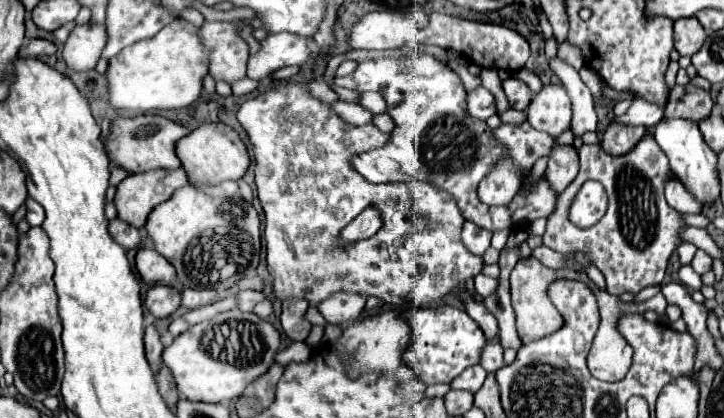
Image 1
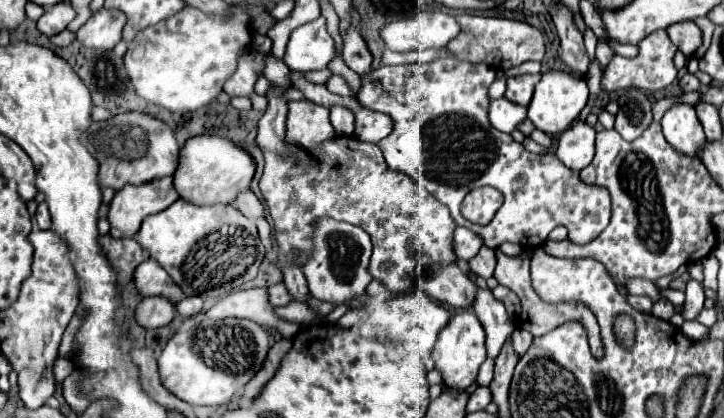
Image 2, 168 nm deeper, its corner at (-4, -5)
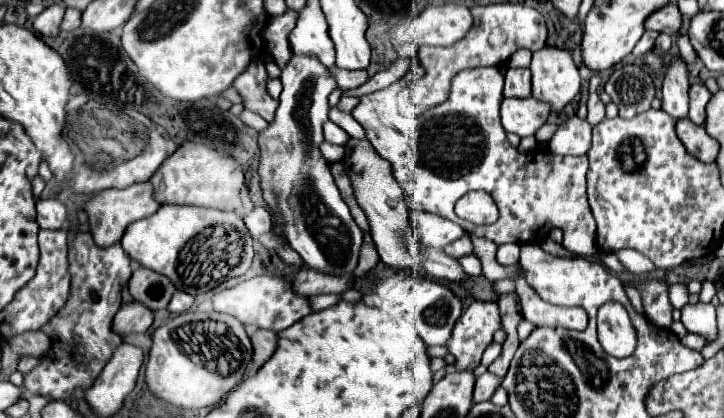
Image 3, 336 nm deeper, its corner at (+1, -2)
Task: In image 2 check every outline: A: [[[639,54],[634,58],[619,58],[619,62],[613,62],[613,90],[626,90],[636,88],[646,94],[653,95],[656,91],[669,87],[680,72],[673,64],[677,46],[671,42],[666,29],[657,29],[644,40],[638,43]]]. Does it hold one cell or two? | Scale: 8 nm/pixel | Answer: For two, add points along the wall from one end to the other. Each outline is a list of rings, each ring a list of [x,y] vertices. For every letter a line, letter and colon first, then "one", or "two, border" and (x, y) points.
A: one

